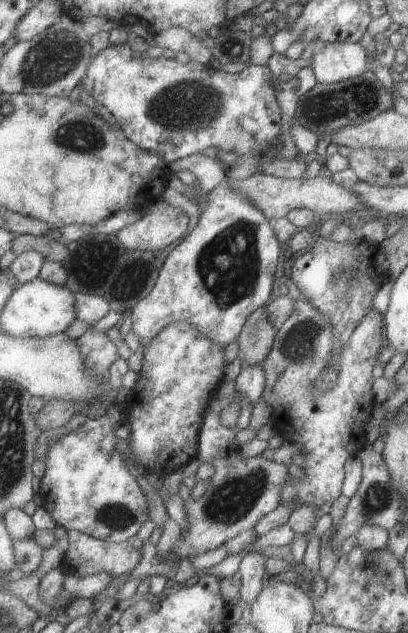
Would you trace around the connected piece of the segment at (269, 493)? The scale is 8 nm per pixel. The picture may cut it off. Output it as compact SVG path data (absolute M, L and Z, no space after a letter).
M215 393L215 401L209 405L209 411L202 417L198 431L197 455L199 463L211 462L214 474L210 477L207 489L194 500L191 497L183 503L185 528L180 529L180 534L174 542L171 551L166 555L166 561L178 562L183 557L189 558L197 553L211 551L223 545L235 535L251 529L260 517L273 511L279 504L279 486L284 482L284 477L289 473L289 466L274 460L261 459L260 455L239 459L239 443L235 440L235 432L247 427L251 415L251 405L245 396L230 395L237 398L239 411L234 426L227 427L220 422L220 411L224 398L221 393Z

